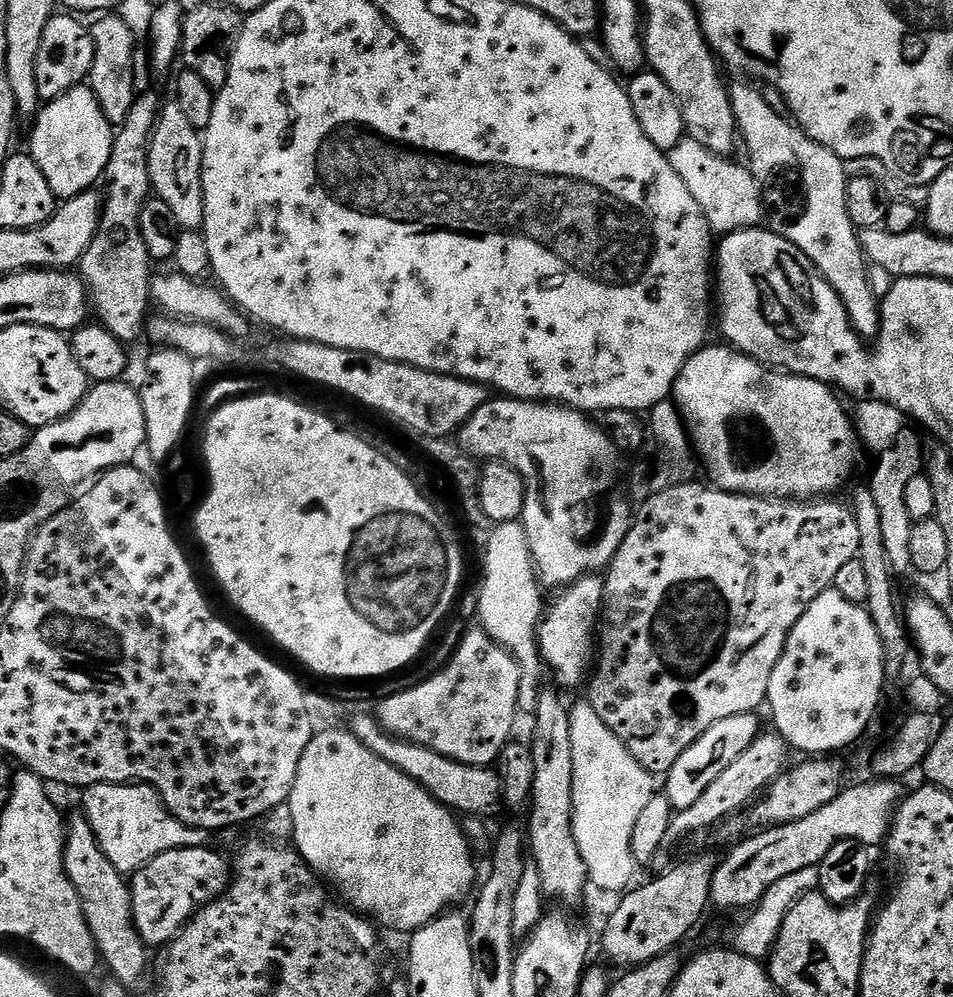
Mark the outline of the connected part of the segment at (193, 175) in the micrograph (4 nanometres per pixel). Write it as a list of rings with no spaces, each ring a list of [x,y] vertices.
[[[175,102],[165,103],[148,144],[148,169],[155,199],[170,206],[177,224],[184,230],[200,230],[204,227],[204,191],[200,181],[203,153],[204,145],[198,129],[190,126],[186,114],[182,114]]]

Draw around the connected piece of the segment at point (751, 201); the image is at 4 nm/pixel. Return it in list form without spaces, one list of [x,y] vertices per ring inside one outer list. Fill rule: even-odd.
[[[687,138],[678,142],[678,146],[667,153],[667,157],[670,166],[674,166],[674,174],[678,174],[682,182],[686,182],[686,190],[690,190],[694,202],[702,206],[702,214],[706,214],[706,222],[713,233],[727,234],[743,228],[755,228],[765,219],[760,184],[752,175],[751,167],[743,163],[735,164],[732,158],[714,154],[706,150],[706,146]]]

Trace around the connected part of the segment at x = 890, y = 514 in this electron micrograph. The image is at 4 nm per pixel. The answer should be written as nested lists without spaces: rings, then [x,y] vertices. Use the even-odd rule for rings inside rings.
[[[903,430],[894,440],[893,446],[885,452],[879,453],[876,464],[876,473],[872,476],[870,487],[873,492],[875,505],[878,506],[879,517],[882,524],[882,537],[885,542],[885,554],[888,565],[893,573],[908,572],[910,562],[910,530],[914,521],[906,511],[906,486],[921,475],[924,467],[924,445],[916,432]]]

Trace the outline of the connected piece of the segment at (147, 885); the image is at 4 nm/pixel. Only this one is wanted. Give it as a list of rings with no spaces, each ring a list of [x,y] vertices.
[[[211,847],[179,848],[166,850],[166,854],[158,854],[146,866],[137,872],[131,873],[130,887],[132,889],[132,917],[136,923],[138,934],[142,942],[149,949],[160,950],[175,940],[176,935],[184,929],[184,925],[208,904],[215,902],[219,896],[224,895],[230,883],[230,864],[223,860],[216,852],[211,852]]]

